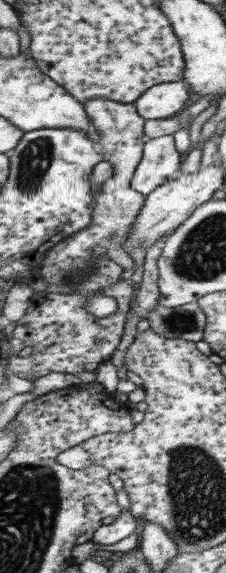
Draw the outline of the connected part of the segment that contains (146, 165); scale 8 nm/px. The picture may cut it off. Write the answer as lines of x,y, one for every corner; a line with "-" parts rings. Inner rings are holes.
174,135
146,139
142,161
134,171
134,191
150,195
162,184
179,176
183,159
174,145

